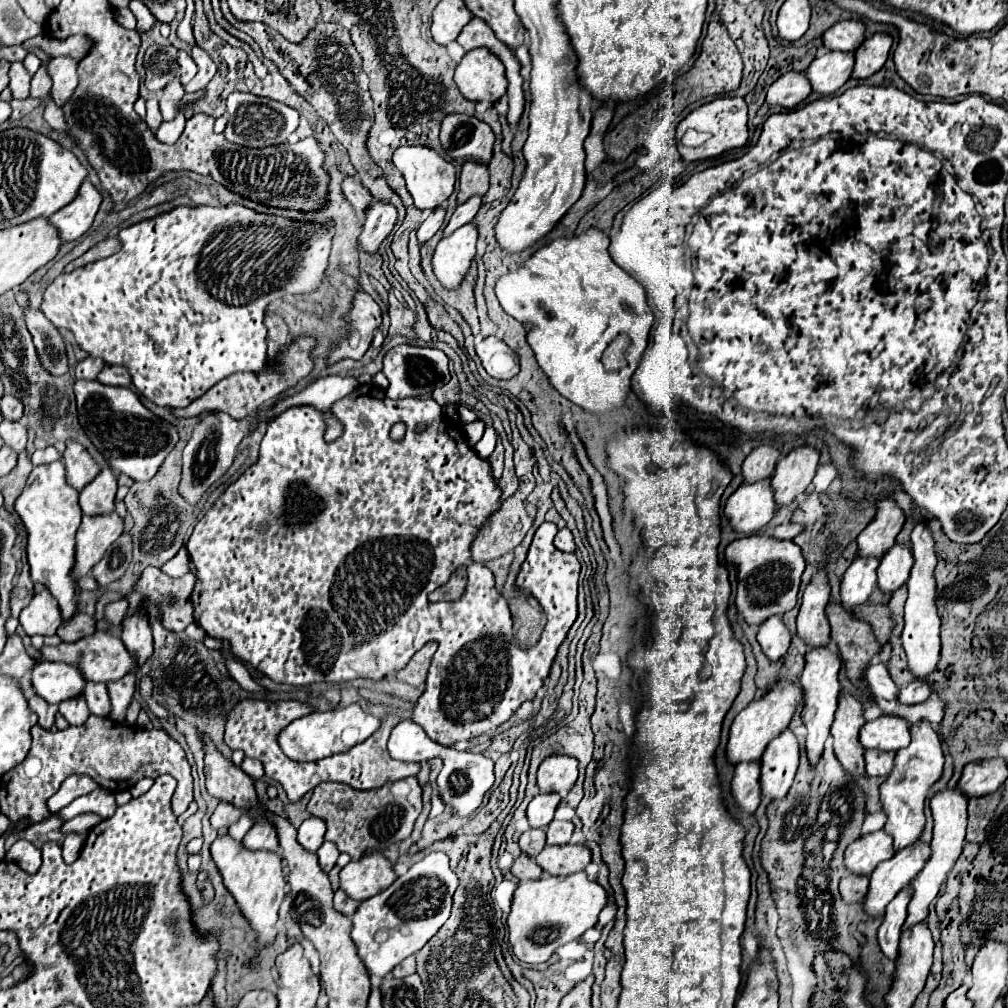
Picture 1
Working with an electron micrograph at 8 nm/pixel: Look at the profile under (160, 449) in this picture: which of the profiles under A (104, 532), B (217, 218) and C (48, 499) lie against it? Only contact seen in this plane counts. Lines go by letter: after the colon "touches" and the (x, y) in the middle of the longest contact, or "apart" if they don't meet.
A: apart
B: touches (135, 391)
C: apart

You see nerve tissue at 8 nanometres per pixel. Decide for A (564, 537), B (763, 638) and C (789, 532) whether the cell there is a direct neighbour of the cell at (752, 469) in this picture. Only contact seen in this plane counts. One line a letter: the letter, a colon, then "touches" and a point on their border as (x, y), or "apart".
A: apart
B: apart
C: apart

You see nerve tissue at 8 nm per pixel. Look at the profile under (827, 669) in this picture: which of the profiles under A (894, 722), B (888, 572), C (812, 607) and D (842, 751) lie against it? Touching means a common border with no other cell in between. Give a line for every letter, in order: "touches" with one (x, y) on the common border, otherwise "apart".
A: apart
B: apart
C: touches (819, 646)
D: touches (835, 711)

